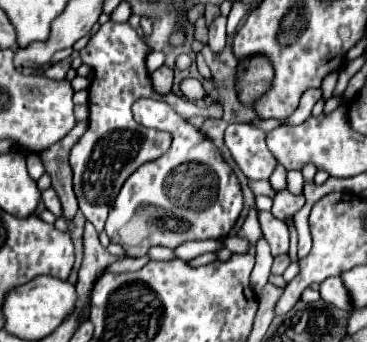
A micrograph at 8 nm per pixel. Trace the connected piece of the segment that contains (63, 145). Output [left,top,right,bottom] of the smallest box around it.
[39,123,85,221]

